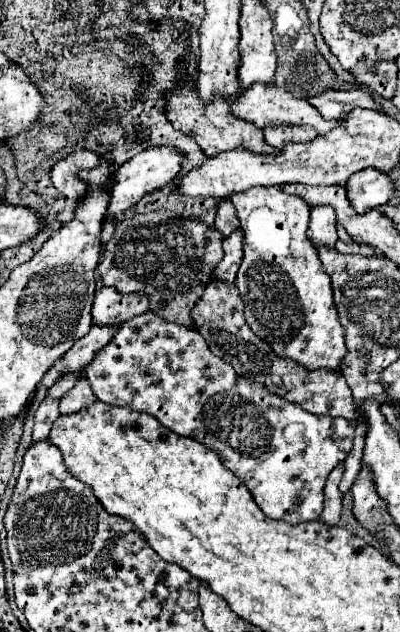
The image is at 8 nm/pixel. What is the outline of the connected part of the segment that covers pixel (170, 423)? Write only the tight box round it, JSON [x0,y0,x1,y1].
[85,312,353,524]

